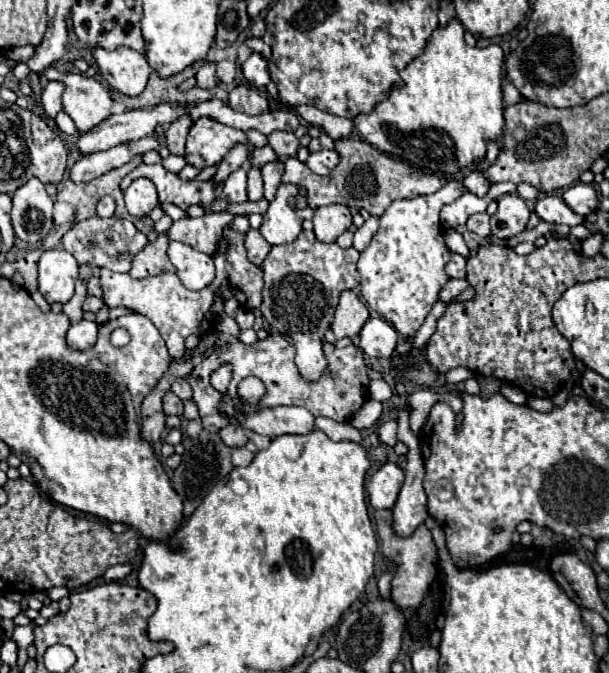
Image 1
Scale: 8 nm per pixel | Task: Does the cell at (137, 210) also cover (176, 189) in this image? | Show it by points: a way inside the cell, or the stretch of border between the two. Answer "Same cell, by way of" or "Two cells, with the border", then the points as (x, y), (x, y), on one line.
Two cells, with the border (123, 192), (131, 185), (131, 182), (133, 182), (133, 180), (136, 180), (138, 177), (148, 178), (156, 186), (158, 192), (158, 199), (160, 203)

